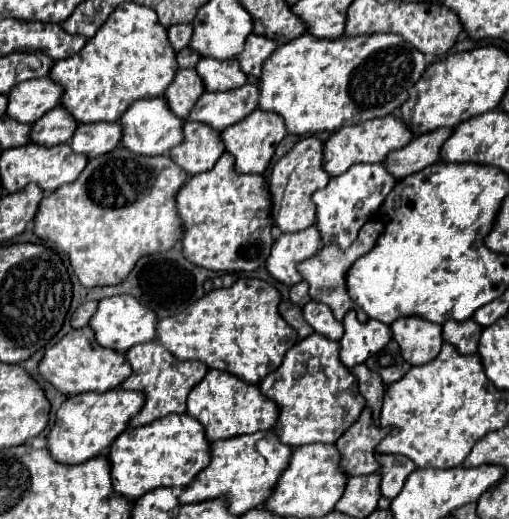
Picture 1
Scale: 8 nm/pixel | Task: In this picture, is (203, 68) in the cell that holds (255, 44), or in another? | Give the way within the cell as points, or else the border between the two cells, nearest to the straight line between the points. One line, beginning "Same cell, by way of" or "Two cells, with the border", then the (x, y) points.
Two cells, with the border (235, 58), (238, 60), (240, 69), (242, 69), (242, 71), (249, 77), (249, 81)

